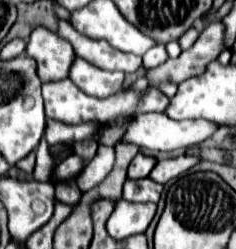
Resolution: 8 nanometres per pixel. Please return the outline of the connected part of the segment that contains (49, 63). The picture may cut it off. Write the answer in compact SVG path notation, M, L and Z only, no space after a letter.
M41 26L35 28L29 36L25 52L37 60L39 78L43 82L57 82L69 78L69 70L75 60L75 50L55 32L49 32Z

